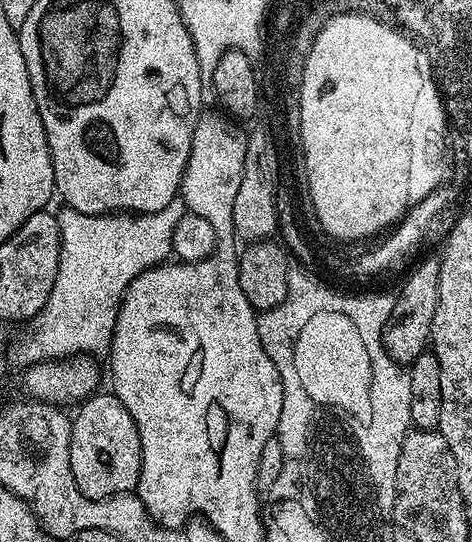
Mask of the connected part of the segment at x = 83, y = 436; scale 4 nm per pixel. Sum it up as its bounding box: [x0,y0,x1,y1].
[71,394,141,499]

